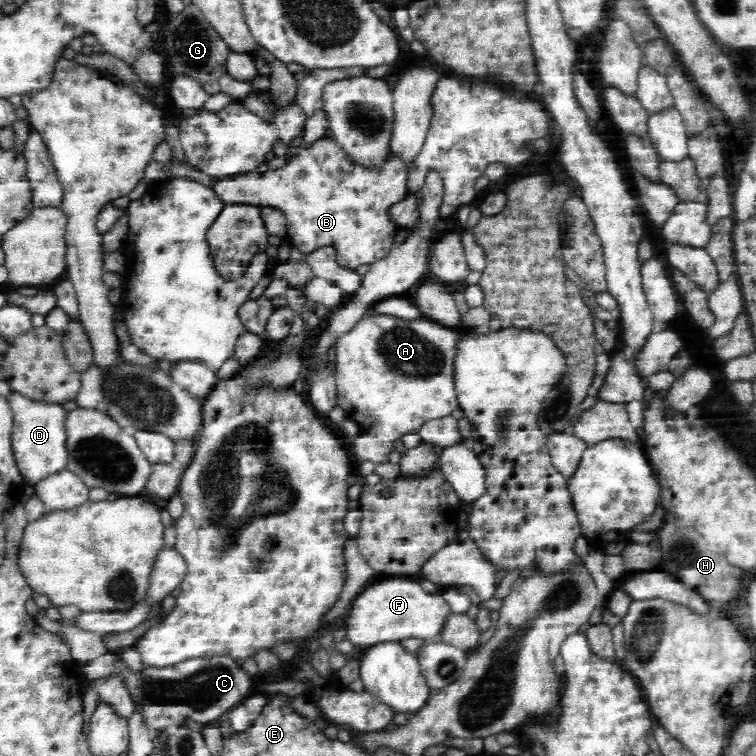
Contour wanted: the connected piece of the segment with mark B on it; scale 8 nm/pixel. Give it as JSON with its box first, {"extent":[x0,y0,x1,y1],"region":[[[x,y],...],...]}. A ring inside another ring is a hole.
{"extent":[212,136,410,271],"region":[[[330,136],[315,140],[310,148],[301,150],[282,168],[268,169],[264,174],[254,170],[230,179],[219,179],[212,187],[225,204],[252,204],[281,210],[287,221],[287,236],[291,245],[302,252],[303,258],[320,248],[332,247],[340,267],[353,271],[362,264],[371,265],[386,258],[394,238],[400,230],[405,229],[392,220],[390,208],[402,202],[410,193],[407,162],[397,152],[388,148],[386,156],[382,156],[378,164],[362,164],[346,152],[345,145]]]}

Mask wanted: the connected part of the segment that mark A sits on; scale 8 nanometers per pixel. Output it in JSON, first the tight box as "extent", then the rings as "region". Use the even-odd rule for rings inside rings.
{"extent":[335,311,462,463],"region":[[[369,311],[366,313],[348,332],[345,332],[335,344],[337,364],[335,366],[335,385],[337,390],[337,406],[343,408],[352,421],[359,426],[360,432],[353,440],[352,456],[360,458],[360,462],[370,461],[380,463],[389,456],[390,449],[393,448],[395,440],[402,439],[409,433],[416,433],[429,420],[436,420],[451,416],[455,408],[459,408],[457,399],[457,389],[455,388],[455,360],[457,359],[458,347],[460,347],[462,333],[459,329],[449,329],[440,326],[438,323],[428,319],[404,320],[391,314],[382,314],[381,312]]]}

